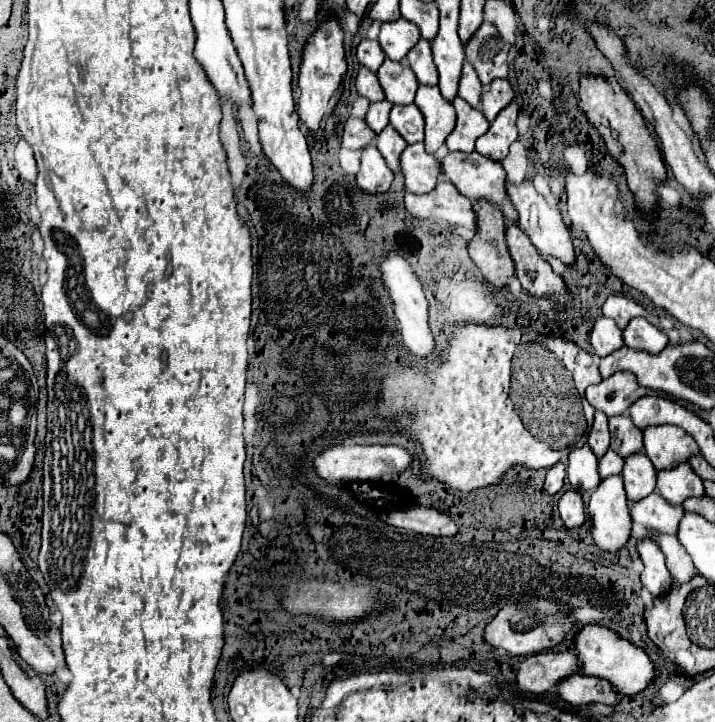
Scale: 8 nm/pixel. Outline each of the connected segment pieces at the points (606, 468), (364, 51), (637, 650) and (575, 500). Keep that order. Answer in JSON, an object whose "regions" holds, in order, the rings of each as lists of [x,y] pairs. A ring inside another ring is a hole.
{"regions":[[[[609,449],[601,459],[599,459],[599,475],[605,479],[609,475],[619,475],[623,469],[623,459],[613,451]]],[[[363,39],[357,45],[357,59],[359,59],[361,65],[365,65],[367,69],[371,69],[375,73],[381,67],[381,63],[385,61],[385,53],[383,53],[383,49],[377,41]]],[[[587,625],[579,631],[575,643],[577,643],[577,655],[581,659],[581,673],[611,681],[611,685],[623,695],[637,695],[645,691],[657,677],[657,669],[649,659],[649,655],[641,647],[619,637],[615,631],[607,627]]],[[[565,491],[563,497],[559,499],[559,513],[567,529],[581,527],[585,521],[585,507],[583,507],[583,497],[579,491]]]]}

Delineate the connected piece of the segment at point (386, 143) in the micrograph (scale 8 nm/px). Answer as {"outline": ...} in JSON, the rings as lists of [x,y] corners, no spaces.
{"outline":[[[387,125],[377,135],[377,149],[383,155],[383,159],[387,161],[387,165],[395,171],[395,175],[399,175],[399,155],[405,147],[407,147],[405,139],[401,139],[401,135],[397,135],[397,131],[391,125]]]}

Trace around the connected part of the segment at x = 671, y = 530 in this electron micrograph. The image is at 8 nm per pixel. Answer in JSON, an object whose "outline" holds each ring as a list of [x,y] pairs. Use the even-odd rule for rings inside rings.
{"outline":[[[653,491],[645,499],[631,503],[631,517],[635,523],[645,525],[649,531],[677,535],[677,527],[683,517],[683,507],[667,503],[657,491]]]}

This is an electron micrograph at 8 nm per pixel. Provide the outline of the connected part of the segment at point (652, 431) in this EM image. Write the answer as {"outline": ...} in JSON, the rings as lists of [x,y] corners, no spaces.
{"outline":[[[673,425],[647,427],[643,431],[643,443],[647,457],[657,469],[669,469],[677,463],[685,463],[699,451],[693,437]]]}

